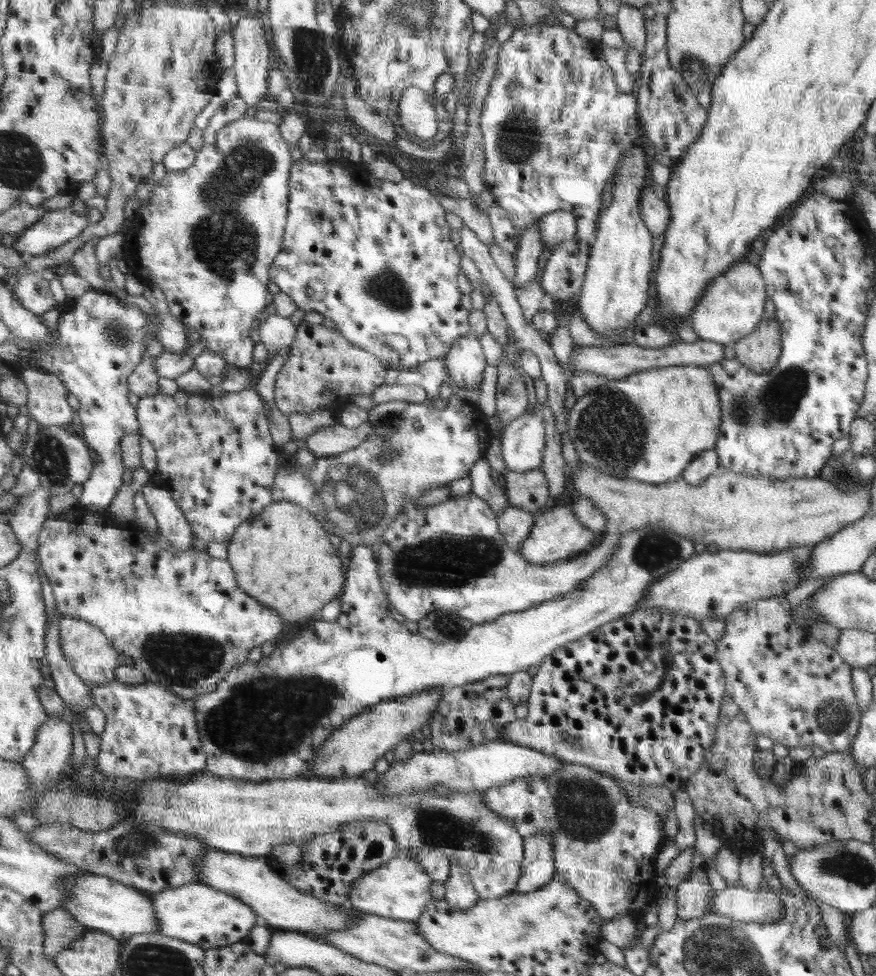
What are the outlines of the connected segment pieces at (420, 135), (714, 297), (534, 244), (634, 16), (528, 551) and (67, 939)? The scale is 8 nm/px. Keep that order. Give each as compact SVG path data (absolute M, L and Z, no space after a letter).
M418 87L406 88L398 104L402 128L413 140L428 140L437 133L437 114L431 97Z
M748 261L738 262L707 286L699 305L692 311L690 324L702 340L722 345L733 344L755 332L764 318L766 288L758 266Z
M538 222L532 223L521 232L522 239L518 250L514 252L514 261L516 273L514 276L514 286L516 288L530 283L536 274L538 274L538 257L540 256L544 246L540 240L540 229Z
M628 4L620 5L616 16L619 33L624 39L625 46L643 54L645 49L646 29L643 10Z
M557 503L541 511L536 516L535 524L530 536L523 542L522 549L518 550L528 562L532 564L558 563L587 552L594 548L604 532L596 534L590 527L583 525L582 521L574 513L572 506Z
M59 909L44 913L41 918L44 931L43 955L53 960L58 953L70 948L87 932L87 926L75 919L75 916Z

